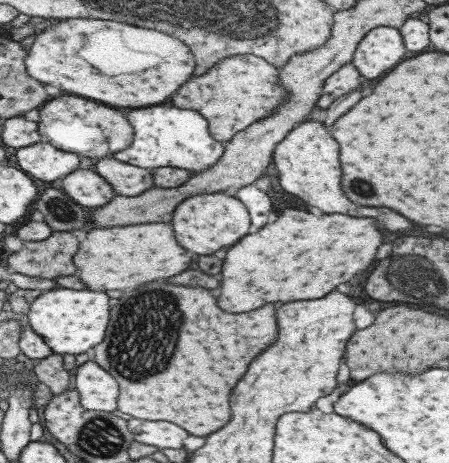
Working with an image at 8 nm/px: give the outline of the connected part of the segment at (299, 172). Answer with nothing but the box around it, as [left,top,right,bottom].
[273,119,411,230]

